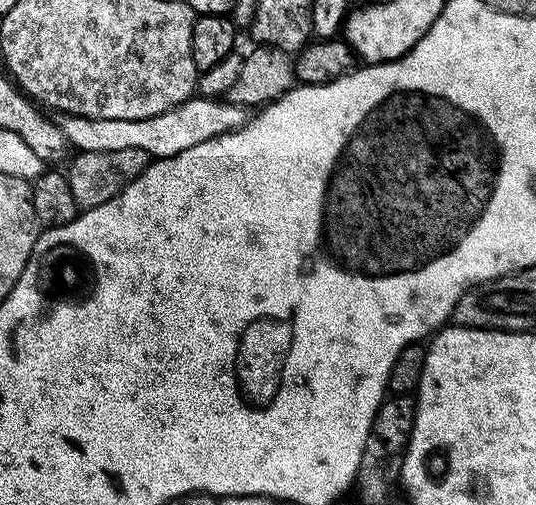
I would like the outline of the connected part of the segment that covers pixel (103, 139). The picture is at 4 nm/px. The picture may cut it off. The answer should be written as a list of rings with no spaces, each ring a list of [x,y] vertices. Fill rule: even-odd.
[[[192,97],[165,113],[157,113],[157,117],[145,117],[141,121],[63,115],[58,120],[58,125],[68,144],[76,152],[145,149],[147,155],[164,159],[177,153],[185,153],[185,149],[193,149],[193,145],[201,145],[201,141],[209,141],[213,137],[221,137],[225,133],[241,129],[247,124],[248,118],[248,108],[238,107],[235,103],[222,101],[220,98]]]

